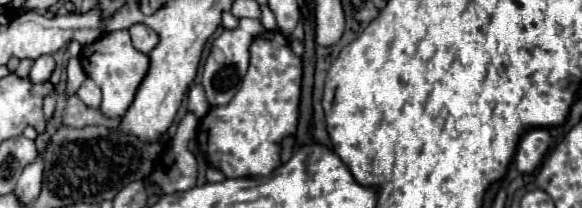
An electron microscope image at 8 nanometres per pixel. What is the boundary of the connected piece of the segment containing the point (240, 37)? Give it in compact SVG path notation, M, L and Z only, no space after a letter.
M240 18L240 26L236 30L224 30L212 44L210 48L210 56L206 58L204 64L204 78L202 78L202 86L206 92L206 100L210 104L210 108L216 106L226 106L230 102L230 98L234 98L234 94L238 92L238 88L242 86L244 74L248 70L248 46L250 42L264 32L264 26L260 24L260 20L250 20L250 18Z

